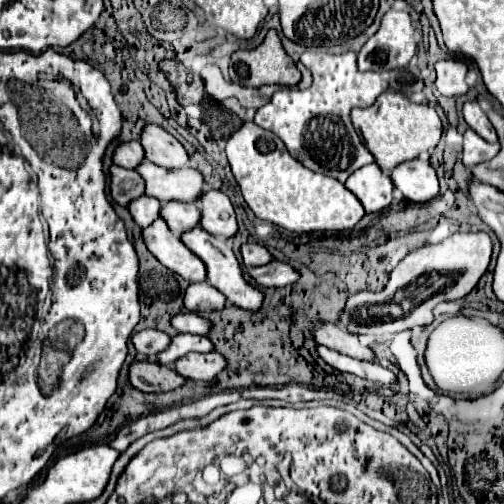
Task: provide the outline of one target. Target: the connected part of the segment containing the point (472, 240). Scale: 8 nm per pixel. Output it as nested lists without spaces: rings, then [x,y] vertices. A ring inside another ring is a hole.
[[[455,233],[439,245],[423,245],[411,251],[391,271],[391,279],[381,293],[359,291],[349,295],[339,327],[363,335],[387,335],[433,321],[433,309],[443,301],[465,297],[487,271],[491,259],[491,239],[487,233]]]

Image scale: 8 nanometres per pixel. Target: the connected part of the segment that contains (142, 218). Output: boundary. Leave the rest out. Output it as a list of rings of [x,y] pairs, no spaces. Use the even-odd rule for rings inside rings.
[[[147,195],[129,203],[129,211],[131,211],[135,223],[143,229],[149,227],[155,219],[159,219],[159,207],[163,207],[161,201],[153,199],[153,197],[147,197]]]

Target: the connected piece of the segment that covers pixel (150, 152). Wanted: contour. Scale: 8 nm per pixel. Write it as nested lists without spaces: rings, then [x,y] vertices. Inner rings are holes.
[[[147,125],[143,129],[141,143],[145,147],[145,159],[155,165],[165,169],[179,169],[189,163],[189,153],[185,147],[157,125]]]

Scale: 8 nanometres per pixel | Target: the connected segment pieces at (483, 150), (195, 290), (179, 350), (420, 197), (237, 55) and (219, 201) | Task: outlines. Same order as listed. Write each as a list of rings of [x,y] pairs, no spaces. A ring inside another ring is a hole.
[[[467,129],[463,135],[463,151],[461,151],[461,161],[465,167],[473,167],[477,163],[489,161],[495,157],[499,151],[499,143],[487,143],[481,139],[473,129]]]
[[[207,281],[191,283],[185,291],[185,307],[195,313],[211,313],[221,311],[221,307],[227,307],[227,299]]]
[[[177,333],[173,339],[171,339],[171,345],[167,347],[167,351],[159,353],[159,363],[161,365],[169,365],[173,367],[173,363],[177,359],[181,359],[183,355],[191,353],[191,351],[199,351],[199,353],[209,353],[213,351],[213,343],[211,339],[205,335],[187,335],[187,333]]]
[[[413,159],[395,167],[391,181],[405,195],[405,199],[413,203],[427,203],[439,193],[435,169],[429,165],[429,161],[423,159]]]
[[[269,29],[265,41],[255,47],[255,49],[239,49],[231,55],[231,65],[229,65],[229,77],[233,83],[239,85],[249,85],[249,87],[259,87],[259,85],[285,85],[285,87],[295,87],[301,79],[301,73],[295,65],[295,61],[285,53],[281,39],[275,29]]]
[[[205,191],[201,197],[201,227],[211,235],[231,239],[237,235],[237,215],[229,197],[221,191]]]

